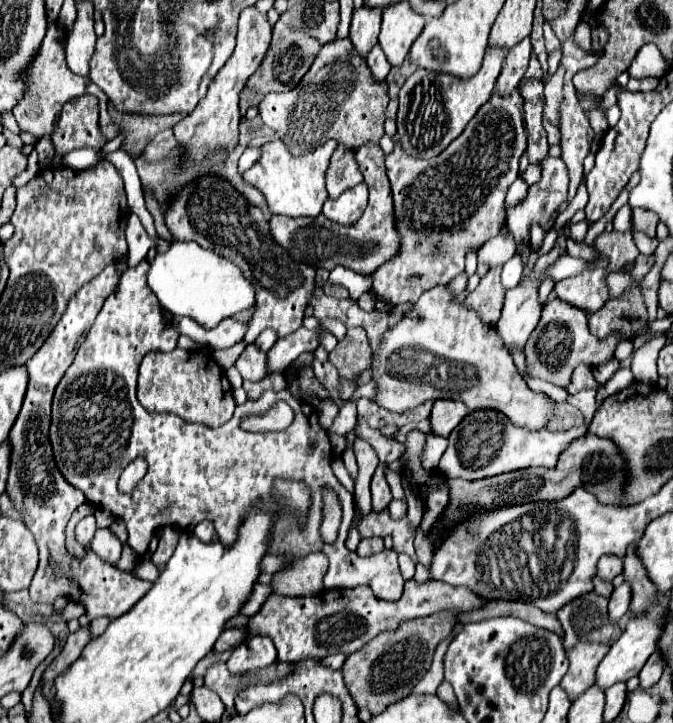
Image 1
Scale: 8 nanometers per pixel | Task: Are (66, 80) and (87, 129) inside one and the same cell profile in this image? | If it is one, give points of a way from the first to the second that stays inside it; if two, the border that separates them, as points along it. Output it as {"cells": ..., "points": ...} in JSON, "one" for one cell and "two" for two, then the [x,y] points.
{"cells":"two","points":[[57,128],[60,112],[69,101],[86,94],[94,95],[98,99],[99,129],[101,129],[103,137],[108,141]]}

